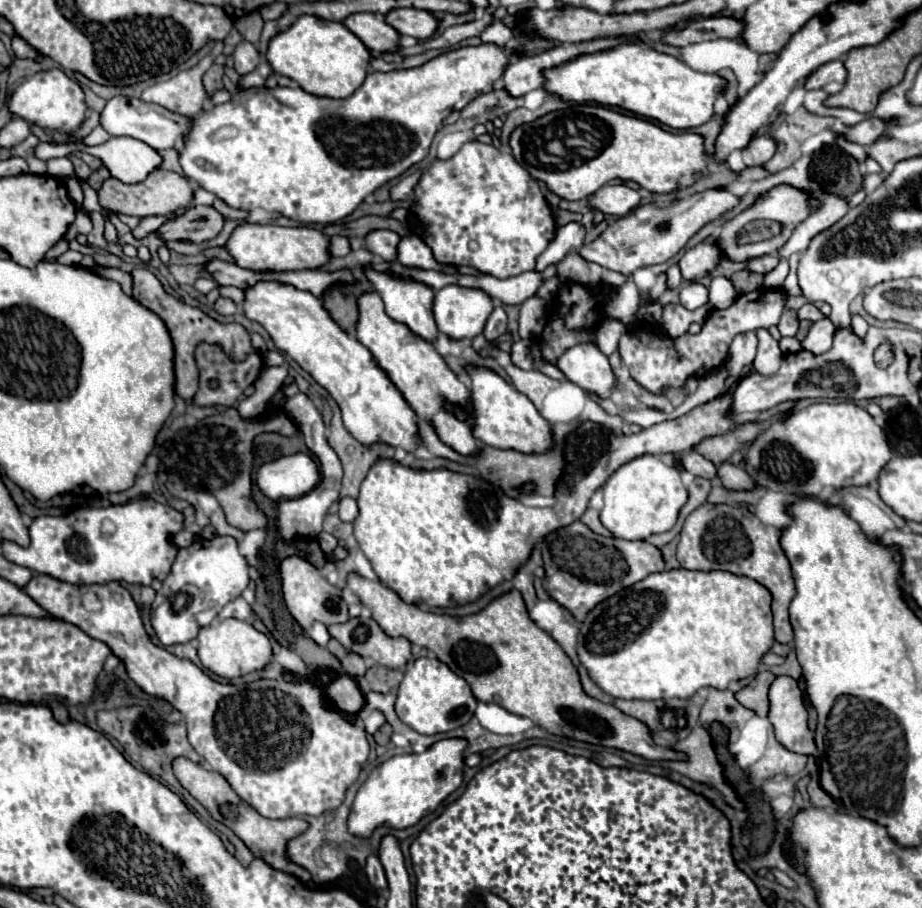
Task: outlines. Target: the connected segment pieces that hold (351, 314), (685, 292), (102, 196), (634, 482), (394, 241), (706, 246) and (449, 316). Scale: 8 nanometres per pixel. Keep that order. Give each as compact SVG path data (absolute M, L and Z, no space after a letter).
M355 282L355 284L341 284L331 288L329 292L325 292L323 296L323 306L331 312L331 318L349 334L355 336L355 328L357 328L357 320L359 320L359 306L357 306L357 298L373 292L373 284L371 282Z
M693 282L693 284L687 284L681 288L679 292L681 296L681 304L687 308L687 310L695 310L699 306L705 306L707 300L709 300L709 290L699 284L699 282Z
M159 170L147 176L147 180L139 184L123 184L121 180L109 178L103 182L103 188L99 190L99 202L107 210L115 210L119 214L131 214L131 216L167 216L171 212L177 212L179 208L189 208L193 202L193 188L189 180L177 172Z
M645 454L623 464L605 482L605 504L601 510L603 526L623 540L647 540L651 534L667 532L675 526L679 510L687 502L687 488L675 466L667 466L659 456Z
M375 230L375 232L369 232L365 236L365 244L367 244L367 250L371 254L377 254L381 256L383 260L395 260L395 248L399 244L399 236L391 230Z
M701 242L679 260L681 272L685 280L701 280L711 274L719 262L723 262L725 254L721 252L717 242Z
M445 286L435 294L433 314L437 328L449 338L475 338L483 332L495 304L479 288Z

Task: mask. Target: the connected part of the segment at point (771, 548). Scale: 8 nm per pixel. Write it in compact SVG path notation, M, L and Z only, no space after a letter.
M703 504L685 520L677 546L677 560L687 570L727 570L767 586L773 594L771 608L775 616L775 640L789 644L793 642L793 630L787 608L795 596L795 586L789 560L779 546L779 536L779 528L763 524L757 516L743 512L739 506Z

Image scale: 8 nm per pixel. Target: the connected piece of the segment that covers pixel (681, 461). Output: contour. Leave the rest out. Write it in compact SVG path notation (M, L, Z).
M691 450L687 454L679 454L679 456L675 456L675 460L677 460L677 464L681 468L685 468L687 472L691 472L693 476L703 476L703 478L709 478L709 480L715 478L715 472L717 472L715 464L709 462L709 460L705 460L695 450Z

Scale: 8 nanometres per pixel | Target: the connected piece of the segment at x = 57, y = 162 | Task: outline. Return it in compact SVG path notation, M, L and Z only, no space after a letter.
M51 158L47 160L47 166L49 166L49 174L55 178L69 178L75 172L73 162L69 158Z

